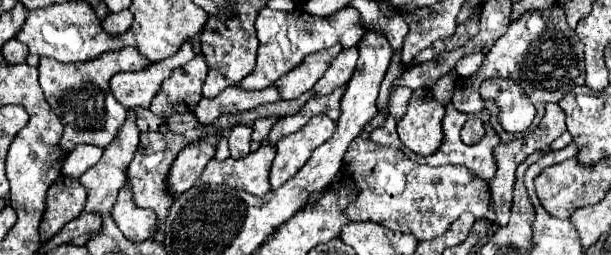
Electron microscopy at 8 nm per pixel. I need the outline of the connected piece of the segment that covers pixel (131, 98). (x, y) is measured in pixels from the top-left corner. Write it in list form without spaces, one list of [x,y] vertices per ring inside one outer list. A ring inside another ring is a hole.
[[[186,42],[174,56],[162,62],[154,62],[142,72],[126,72],[112,76],[110,90],[114,98],[126,108],[136,108],[136,106],[150,108],[152,98],[160,90],[160,84],[166,78],[170,78],[170,72],[174,72],[174,68],[180,68],[182,64],[190,62],[192,56],[194,56],[192,44]]]

